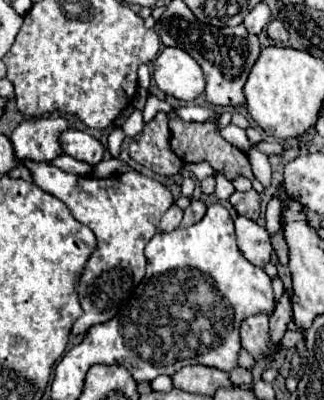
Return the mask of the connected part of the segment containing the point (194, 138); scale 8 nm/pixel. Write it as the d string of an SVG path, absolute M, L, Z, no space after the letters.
M177 109L169 111L167 117L169 117L169 129L171 129L171 149L181 161L185 161L185 163L201 163L201 161L205 161L215 169L215 173L225 175L229 181L233 181L237 175L253 179L251 165L249 165L249 159L247 159L245 151L241 151L239 147L227 143L219 135L219 131L217 131L217 127L213 123L187 123L187 121L179 119Z

